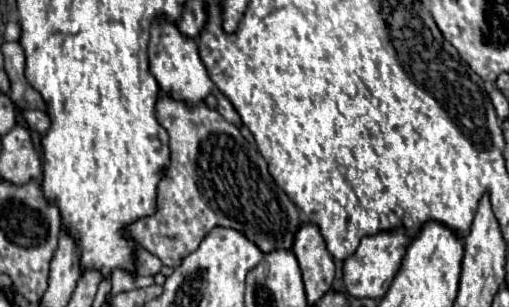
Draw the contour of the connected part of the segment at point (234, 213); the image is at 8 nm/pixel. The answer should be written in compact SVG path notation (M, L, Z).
M159 93L155 105L157 121L169 133L169 167L163 169L163 177L157 187L157 211L149 217L141 217L133 221L127 231L129 235L145 247L149 253L157 255L163 265L177 267L185 255L199 247L203 235L211 231L211 227L231 227L243 231L263 253L273 249L291 249L295 231L301 225L297 207L285 195L283 189L277 187L273 177L267 171L267 163L247 139L243 139L241 131L227 123L217 109L209 109L205 103L185 105L183 101L175 101L167 93Z

